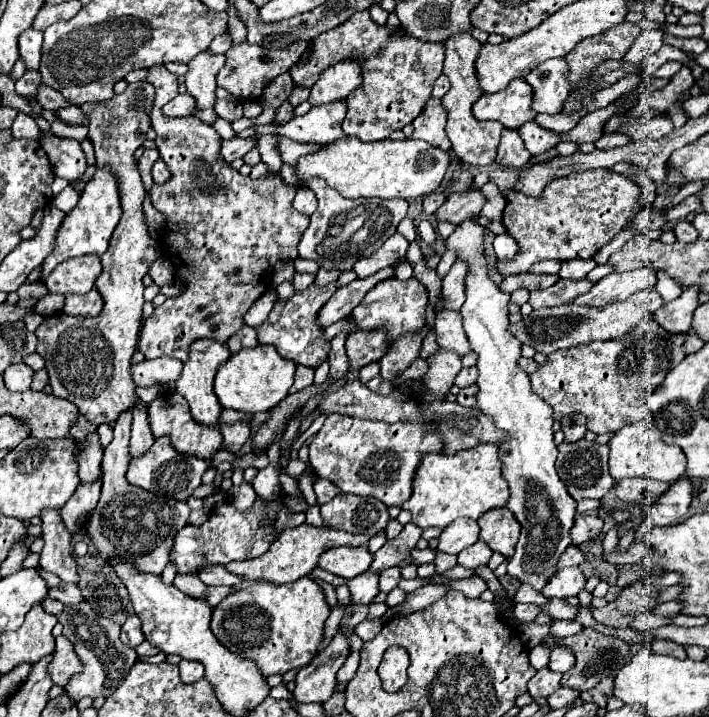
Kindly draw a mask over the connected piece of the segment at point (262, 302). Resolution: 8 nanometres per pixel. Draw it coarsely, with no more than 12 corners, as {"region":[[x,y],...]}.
{"region":[[277,292],[263,294],[251,310],[247,310],[245,324],[253,328],[267,320],[273,310]]}

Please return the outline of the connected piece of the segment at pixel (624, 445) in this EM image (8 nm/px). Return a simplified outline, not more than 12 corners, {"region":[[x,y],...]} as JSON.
{"region":[[651,416],[615,432],[609,474],[673,484],[685,454]]}

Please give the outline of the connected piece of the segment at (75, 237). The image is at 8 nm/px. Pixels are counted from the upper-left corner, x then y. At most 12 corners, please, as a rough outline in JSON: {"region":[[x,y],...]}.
{"region":[[97,168],[41,266],[105,254],[121,218],[117,182]]}

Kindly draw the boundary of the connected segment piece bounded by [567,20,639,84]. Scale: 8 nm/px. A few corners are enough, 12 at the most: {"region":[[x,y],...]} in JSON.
{"region":[[625,20],[577,42],[571,84],[603,58],[623,58],[639,26]]}

